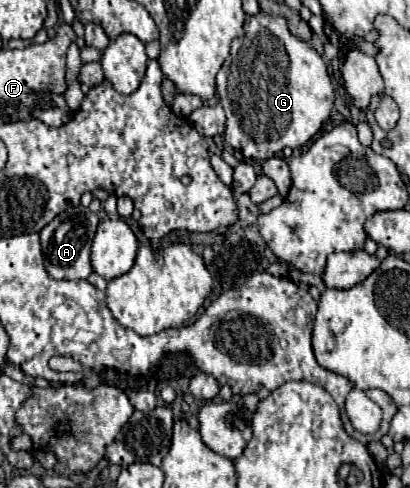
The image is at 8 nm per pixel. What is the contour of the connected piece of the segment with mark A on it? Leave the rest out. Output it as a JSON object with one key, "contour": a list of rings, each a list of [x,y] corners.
{"contour":[[[78,206],[72,210],[66,210],[64,214],[58,214],[50,224],[46,224],[40,232],[42,250],[44,250],[44,262],[46,270],[56,280],[84,280],[90,276],[90,246],[94,240],[98,228],[98,216],[90,212],[86,206]]]}

